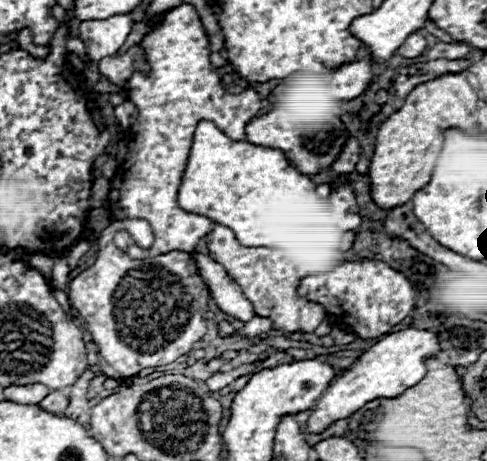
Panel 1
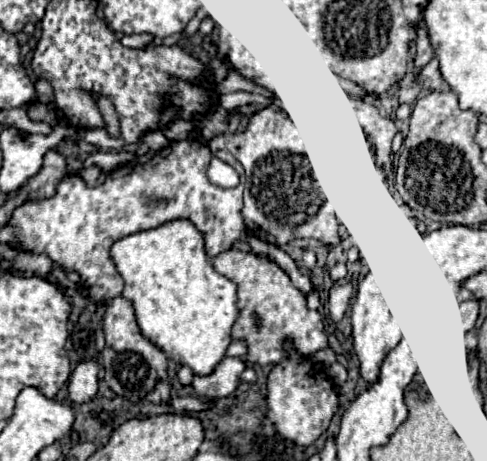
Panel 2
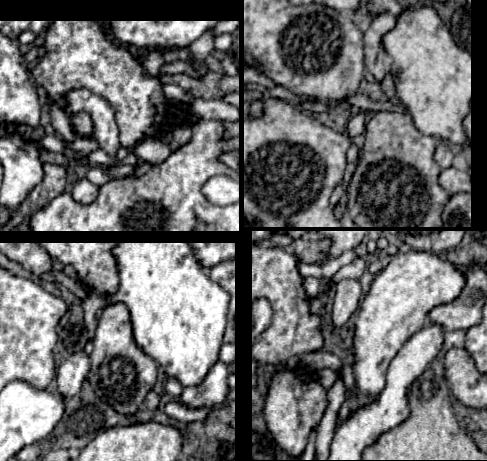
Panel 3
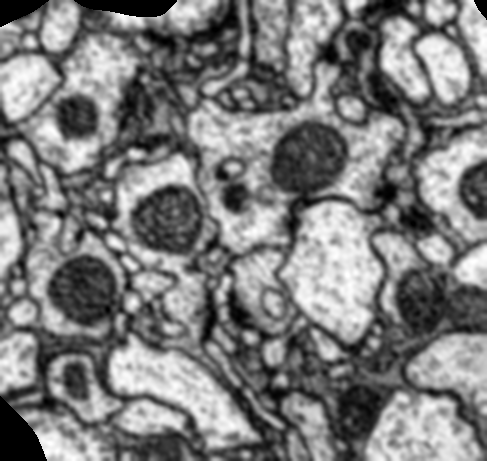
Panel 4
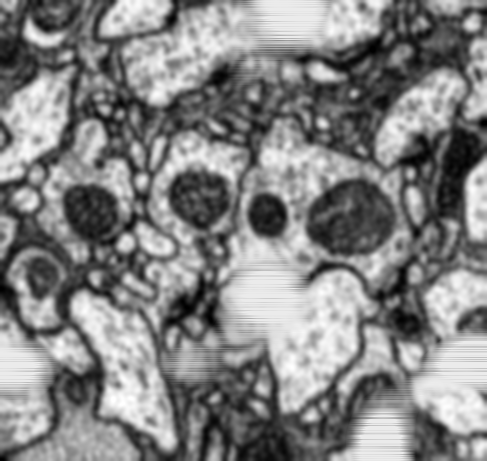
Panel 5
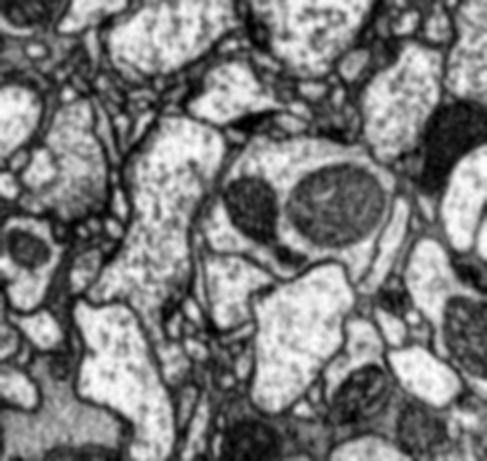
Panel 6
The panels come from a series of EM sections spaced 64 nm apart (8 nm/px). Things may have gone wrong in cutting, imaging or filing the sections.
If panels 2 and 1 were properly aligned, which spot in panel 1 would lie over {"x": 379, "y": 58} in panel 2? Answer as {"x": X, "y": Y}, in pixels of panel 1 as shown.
{"x": 52, "y": 361}

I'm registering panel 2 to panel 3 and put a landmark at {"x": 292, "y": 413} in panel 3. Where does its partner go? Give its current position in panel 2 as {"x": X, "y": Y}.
{"x": 298, "y": 411}

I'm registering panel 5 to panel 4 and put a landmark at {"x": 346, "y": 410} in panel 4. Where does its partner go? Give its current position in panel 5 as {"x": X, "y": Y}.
{"x": 252, "y": 452}

